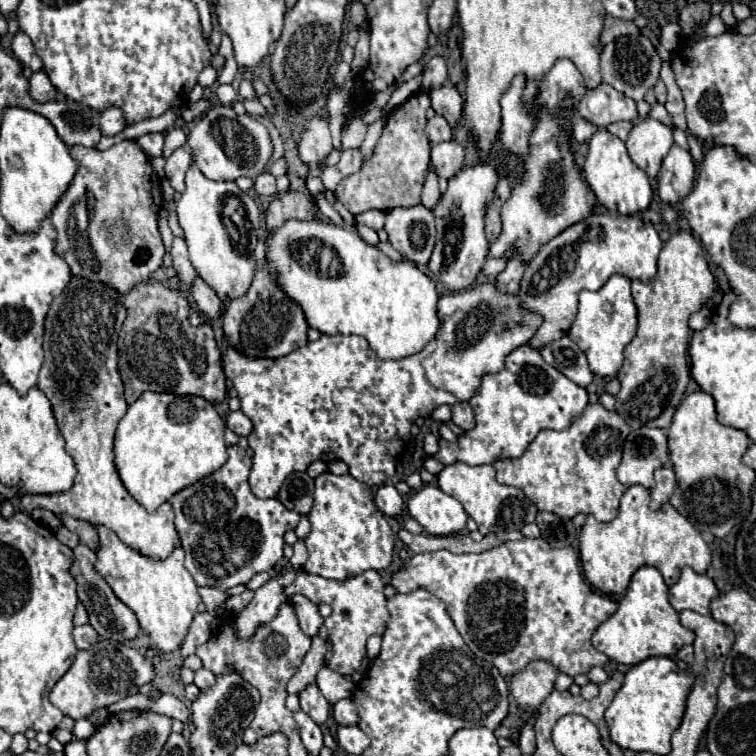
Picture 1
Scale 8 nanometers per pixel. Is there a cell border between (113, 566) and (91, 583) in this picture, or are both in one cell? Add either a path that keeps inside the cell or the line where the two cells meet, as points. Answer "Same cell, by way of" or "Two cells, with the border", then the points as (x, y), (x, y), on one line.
Two cells, with the border (95, 551), (96, 561), (94, 568), (96, 572), (106, 580), (114, 594), (136, 614), (143, 633)

